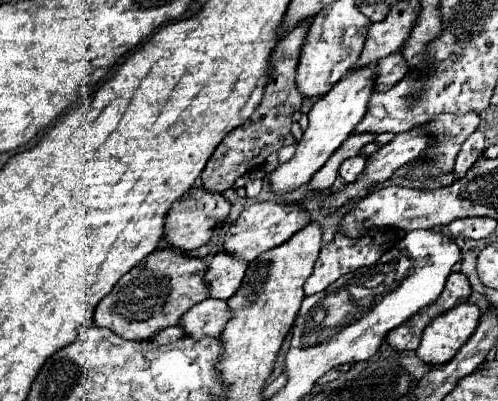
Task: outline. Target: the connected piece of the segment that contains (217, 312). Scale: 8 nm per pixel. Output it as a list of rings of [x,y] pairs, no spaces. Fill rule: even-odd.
[[[210,300],[196,304],[190,308],[178,322],[178,326],[184,330],[184,336],[192,340],[204,340],[204,338],[216,338],[220,336],[224,324],[230,320],[228,304],[222,300]]]

